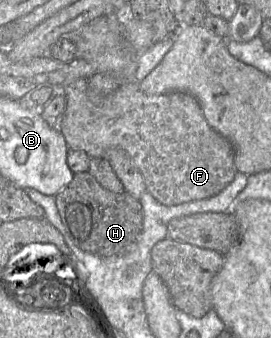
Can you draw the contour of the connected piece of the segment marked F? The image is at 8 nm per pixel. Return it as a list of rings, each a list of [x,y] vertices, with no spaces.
[[[85,78],[74,79],[58,88],[66,96],[66,109],[61,116],[59,131],[69,149],[83,150],[90,158],[104,157],[106,151],[112,148],[124,150],[141,172],[147,191],[162,205],[179,205],[221,192],[238,172],[232,144],[209,125],[200,103],[191,94],[170,92],[147,95],[139,89],[139,84],[125,83],[102,102],[94,102],[90,98],[88,79]]]

